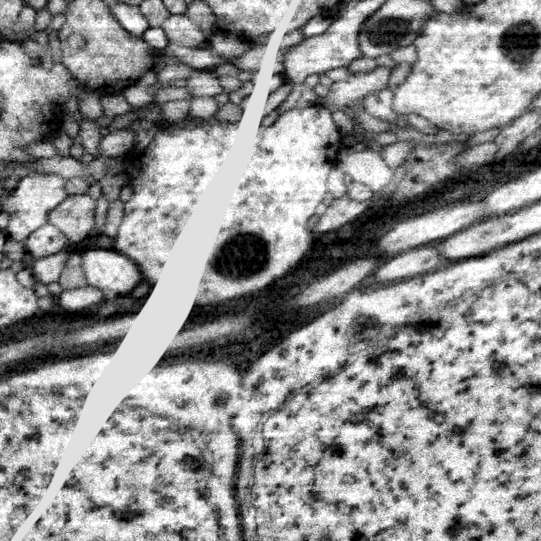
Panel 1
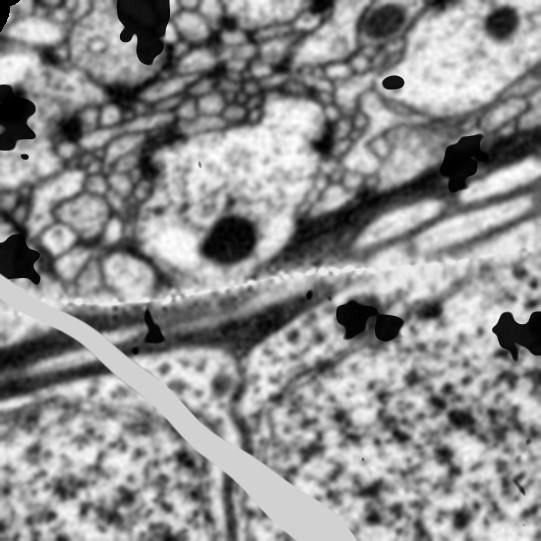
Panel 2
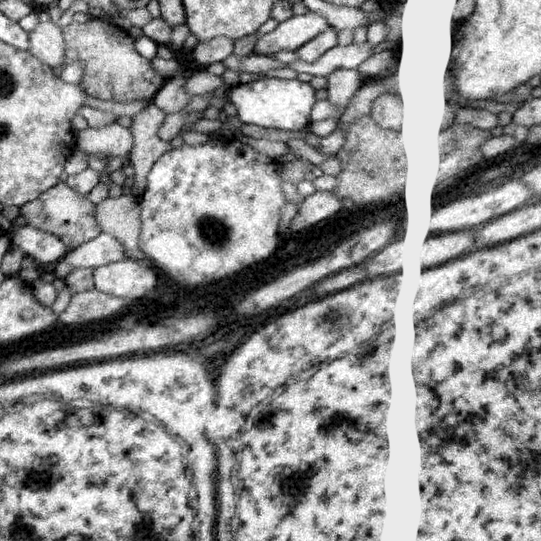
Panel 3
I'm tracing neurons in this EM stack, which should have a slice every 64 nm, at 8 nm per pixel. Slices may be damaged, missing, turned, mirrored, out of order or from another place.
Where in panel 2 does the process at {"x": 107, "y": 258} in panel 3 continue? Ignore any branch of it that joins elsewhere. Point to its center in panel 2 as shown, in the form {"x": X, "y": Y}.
{"x": 69, "y": 266}

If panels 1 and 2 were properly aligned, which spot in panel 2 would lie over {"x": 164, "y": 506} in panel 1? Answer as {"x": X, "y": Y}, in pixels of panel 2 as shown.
{"x": 158, "y": 509}

